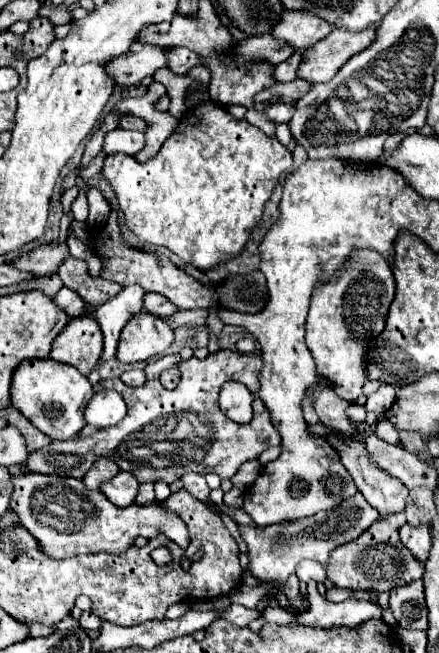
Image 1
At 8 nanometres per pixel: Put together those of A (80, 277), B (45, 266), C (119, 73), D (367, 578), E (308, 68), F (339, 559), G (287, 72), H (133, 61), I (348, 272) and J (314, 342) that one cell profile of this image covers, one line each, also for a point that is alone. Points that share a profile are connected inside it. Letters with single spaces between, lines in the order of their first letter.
A
B
C H
D F
E
G
I J

